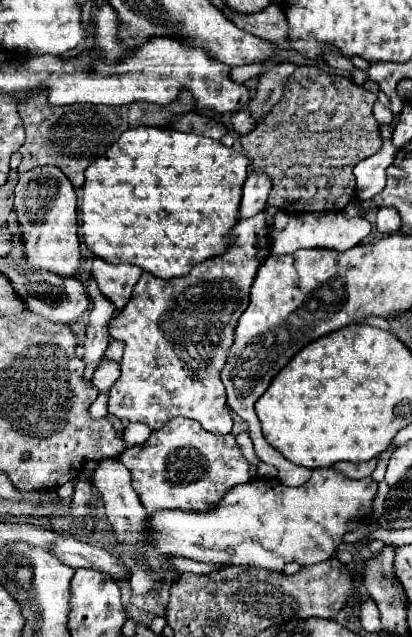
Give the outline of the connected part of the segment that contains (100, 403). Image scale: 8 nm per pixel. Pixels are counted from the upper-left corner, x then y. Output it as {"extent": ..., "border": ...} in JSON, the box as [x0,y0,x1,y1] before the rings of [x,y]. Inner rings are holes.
{"extent":[88,391,109,418],"border":[[[109,391],[106,394],[100,394],[94,402],[92,402],[92,406],[88,408],[88,414],[90,414],[90,418],[104,418],[106,414],[108,414],[108,410],[106,410],[106,398],[109,398]]]}

